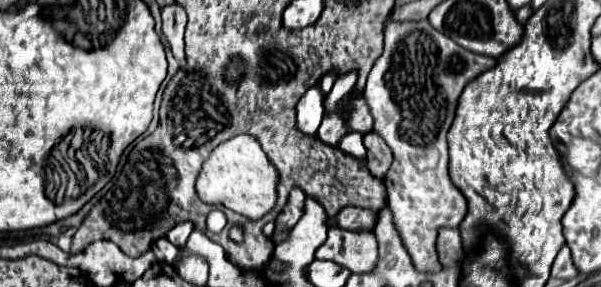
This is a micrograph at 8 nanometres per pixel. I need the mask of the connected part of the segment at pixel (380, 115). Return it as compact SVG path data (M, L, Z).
M428 19L422 21L390 21L386 27L382 67L380 67L380 83L366 83L366 103L374 117L372 131L378 133L394 153L394 161L390 171L384 177L386 193L388 193L388 209L392 213L392 221L404 247L408 249L418 271L438 271L440 263L436 263L436 233L438 227L458 227L466 217L468 203L462 191L452 183L448 175L448 143L446 133L452 125L456 103L460 97L460 89L466 87L478 73L492 67L496 61L492 57L476 55L448 39L444 33L436 31Z

